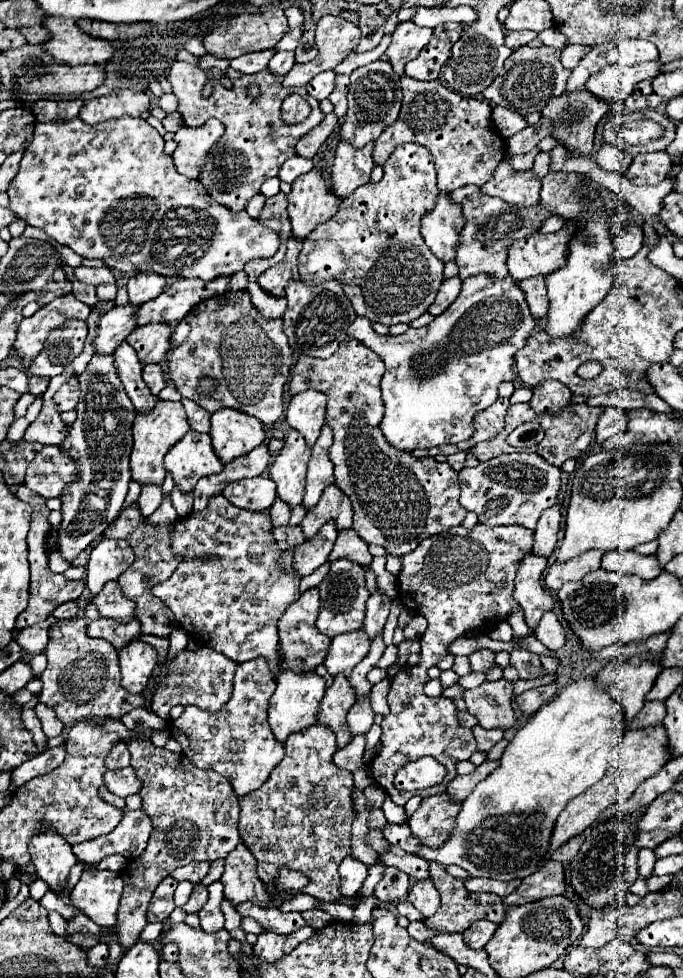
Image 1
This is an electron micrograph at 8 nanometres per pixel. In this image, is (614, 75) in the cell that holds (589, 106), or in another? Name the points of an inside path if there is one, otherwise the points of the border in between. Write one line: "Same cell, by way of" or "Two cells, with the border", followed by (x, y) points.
Two cells, with the border (585, 88), (590, 93), (592, 93), (593, 96), (599, 97), (601, 100), (604, 101), (609, 101), (611, 104)

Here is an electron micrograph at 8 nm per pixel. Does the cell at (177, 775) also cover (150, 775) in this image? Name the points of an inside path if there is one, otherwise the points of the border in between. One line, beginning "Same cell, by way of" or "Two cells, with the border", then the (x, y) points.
Same cell, by way of (150, 776)

